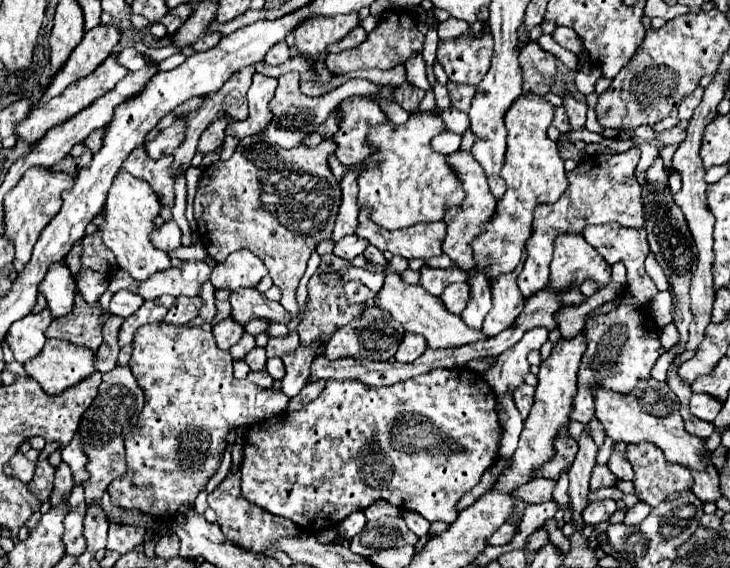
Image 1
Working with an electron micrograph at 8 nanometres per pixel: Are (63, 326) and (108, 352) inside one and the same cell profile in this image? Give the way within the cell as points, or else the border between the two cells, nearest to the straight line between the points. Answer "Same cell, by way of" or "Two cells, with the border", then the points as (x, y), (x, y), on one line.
Two cells, with the border (95, 354), (99, 351), (99, 348), (102, 346), (103, 343), (103, 326), (106, 324), (106, 321), (109, 320), (111, 316)

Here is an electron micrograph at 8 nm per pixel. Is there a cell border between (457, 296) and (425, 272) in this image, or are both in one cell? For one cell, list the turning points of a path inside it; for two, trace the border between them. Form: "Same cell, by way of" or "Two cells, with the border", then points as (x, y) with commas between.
Two cells, with the border (440, 296), (442, 294), (442, 291), (444, 291), (444, 289), (447, 286), (450, 286), (454, 283), (467, 282)

